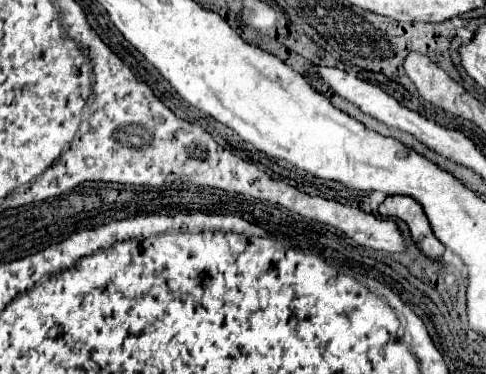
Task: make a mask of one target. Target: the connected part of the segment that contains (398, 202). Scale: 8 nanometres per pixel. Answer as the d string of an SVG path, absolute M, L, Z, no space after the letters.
M389 195L381 205L379 205L379 213L383 217L397 217L401 221L405 221L411 229L413 239L417 241L417 245L421 247L421 251L427 257L441 257L445 247L441 245L441 241L433 235L431 225L427 221L427 215L421 207L421 203L417 203L413 197L403 197L403 195Z

